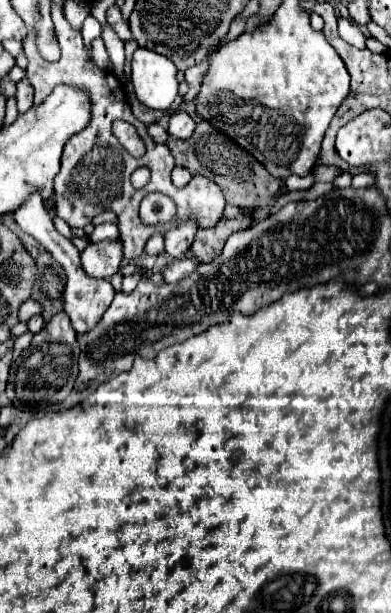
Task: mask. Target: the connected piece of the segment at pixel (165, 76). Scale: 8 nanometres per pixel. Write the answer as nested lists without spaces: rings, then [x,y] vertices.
[[[139,47],[131,61],[131,83],[137,99],[149,109],[167,109],[177,97],[177,67],[165,55]]]

